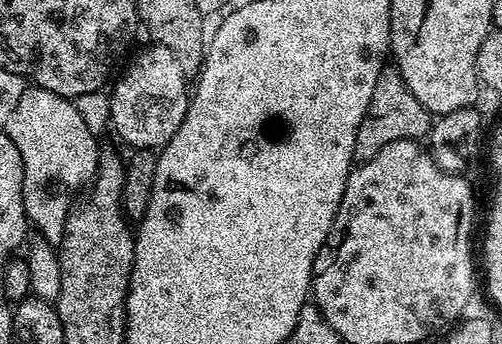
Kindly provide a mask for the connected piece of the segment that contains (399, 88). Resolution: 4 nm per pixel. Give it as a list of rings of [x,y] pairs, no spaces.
[[[385,66],[378,74],[378,82],[374,82],[374,94],[370,97],[370,106],[362,118],[362,126],[358,126],[358,134],[354,138],[354,157],[363,162],[374,158],[382,146],[390,146],[390,142],[399,140],[420,140],[427,137],[432,128],[433,115],[427,112],[410,94],[402,74],[394,66]]]

